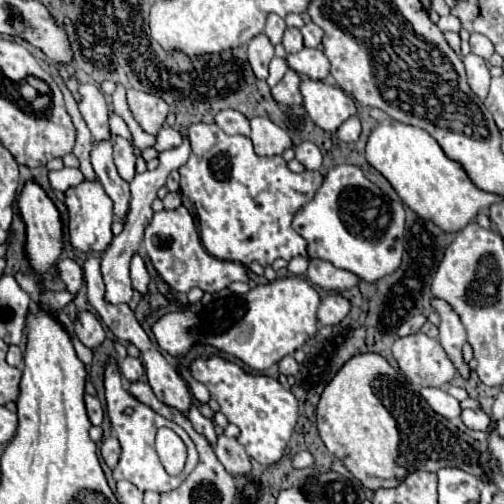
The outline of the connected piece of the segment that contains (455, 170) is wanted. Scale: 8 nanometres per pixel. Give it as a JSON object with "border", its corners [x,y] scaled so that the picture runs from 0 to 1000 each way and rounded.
{"border":[[[802,244],[746,248],[726,284],[726,319],[778,363],[782,379],[817,419],[825,419],[837,435],[865,442],[885,462],[913,458],[944,435],[944,423],[956,411],[972,411],[992,399],[988,387],[952,379],[929,355],[921,335],[881,308],[865,276],[833,252]]]}

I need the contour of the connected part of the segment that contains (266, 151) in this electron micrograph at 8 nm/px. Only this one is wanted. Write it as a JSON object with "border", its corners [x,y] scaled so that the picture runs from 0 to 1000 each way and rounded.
{"border":[[[504,232],[496,236],[496,276],[504,284],[504,300],[520,312],[536,312],[536,308],[560,308],[563,296],[579,292],[575,268],[556,256],[552,248],[544,248],[536,236],[528,232]]]}

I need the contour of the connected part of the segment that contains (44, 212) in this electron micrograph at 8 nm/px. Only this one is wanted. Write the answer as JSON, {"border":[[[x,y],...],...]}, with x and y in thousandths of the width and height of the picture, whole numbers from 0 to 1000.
{"border":[[[56,359],[48,367],[48,375],[40,383],[40,395],[36,395],[36,411],[40,411],[44,435],[52,442],[52,506],[56,506],[56,518],[63,526],[67,542],[87,542],[87,538],[107,530],[107,522],[115,518],[115,510],[123,502],[123,438],[119,438],[119,423],[107,411],[107,403],[95,395],[87,375],[67,359]]]}

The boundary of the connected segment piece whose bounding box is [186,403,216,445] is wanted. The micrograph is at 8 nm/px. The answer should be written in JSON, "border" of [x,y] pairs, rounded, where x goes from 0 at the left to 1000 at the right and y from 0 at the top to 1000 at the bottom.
{"border":[[[381,800],[381,804],[377,804],[377,812],[373,812],[373,823],[369,823],[369,827],[381,835],[385,851],[389,851],[393,859],[409,863],[409,871],[425,883],[425,875],[429,875],[429,859],[425,859],[421,831],[409,831],[409,827],[397,819],[397,812],[389,812],[389,800]]]}

